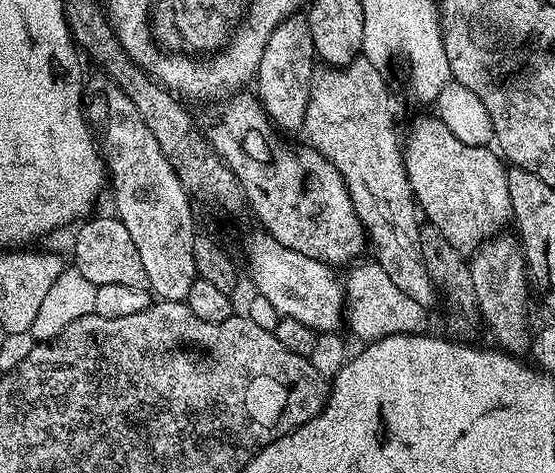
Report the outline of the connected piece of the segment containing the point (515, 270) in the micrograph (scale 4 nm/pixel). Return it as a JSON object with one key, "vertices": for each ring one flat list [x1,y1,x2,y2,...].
{"vertices":[[498,233,485,239,468,259,471,272,471,284,475,284,477,309,479,318,485,321,487,329,493,333,493,338,500,349,514,355,520,355,521,349,531,342,529,330,529,290,531,294,531,279,525,265,525,252,520,241,512,233]]}

